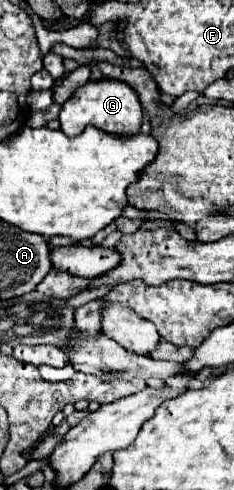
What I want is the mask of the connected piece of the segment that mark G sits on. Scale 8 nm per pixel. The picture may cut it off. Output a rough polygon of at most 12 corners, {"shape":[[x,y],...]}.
{"shape":[[120,80],[80,86],[62,106],[60,128],[140,132],[138,94]]}

